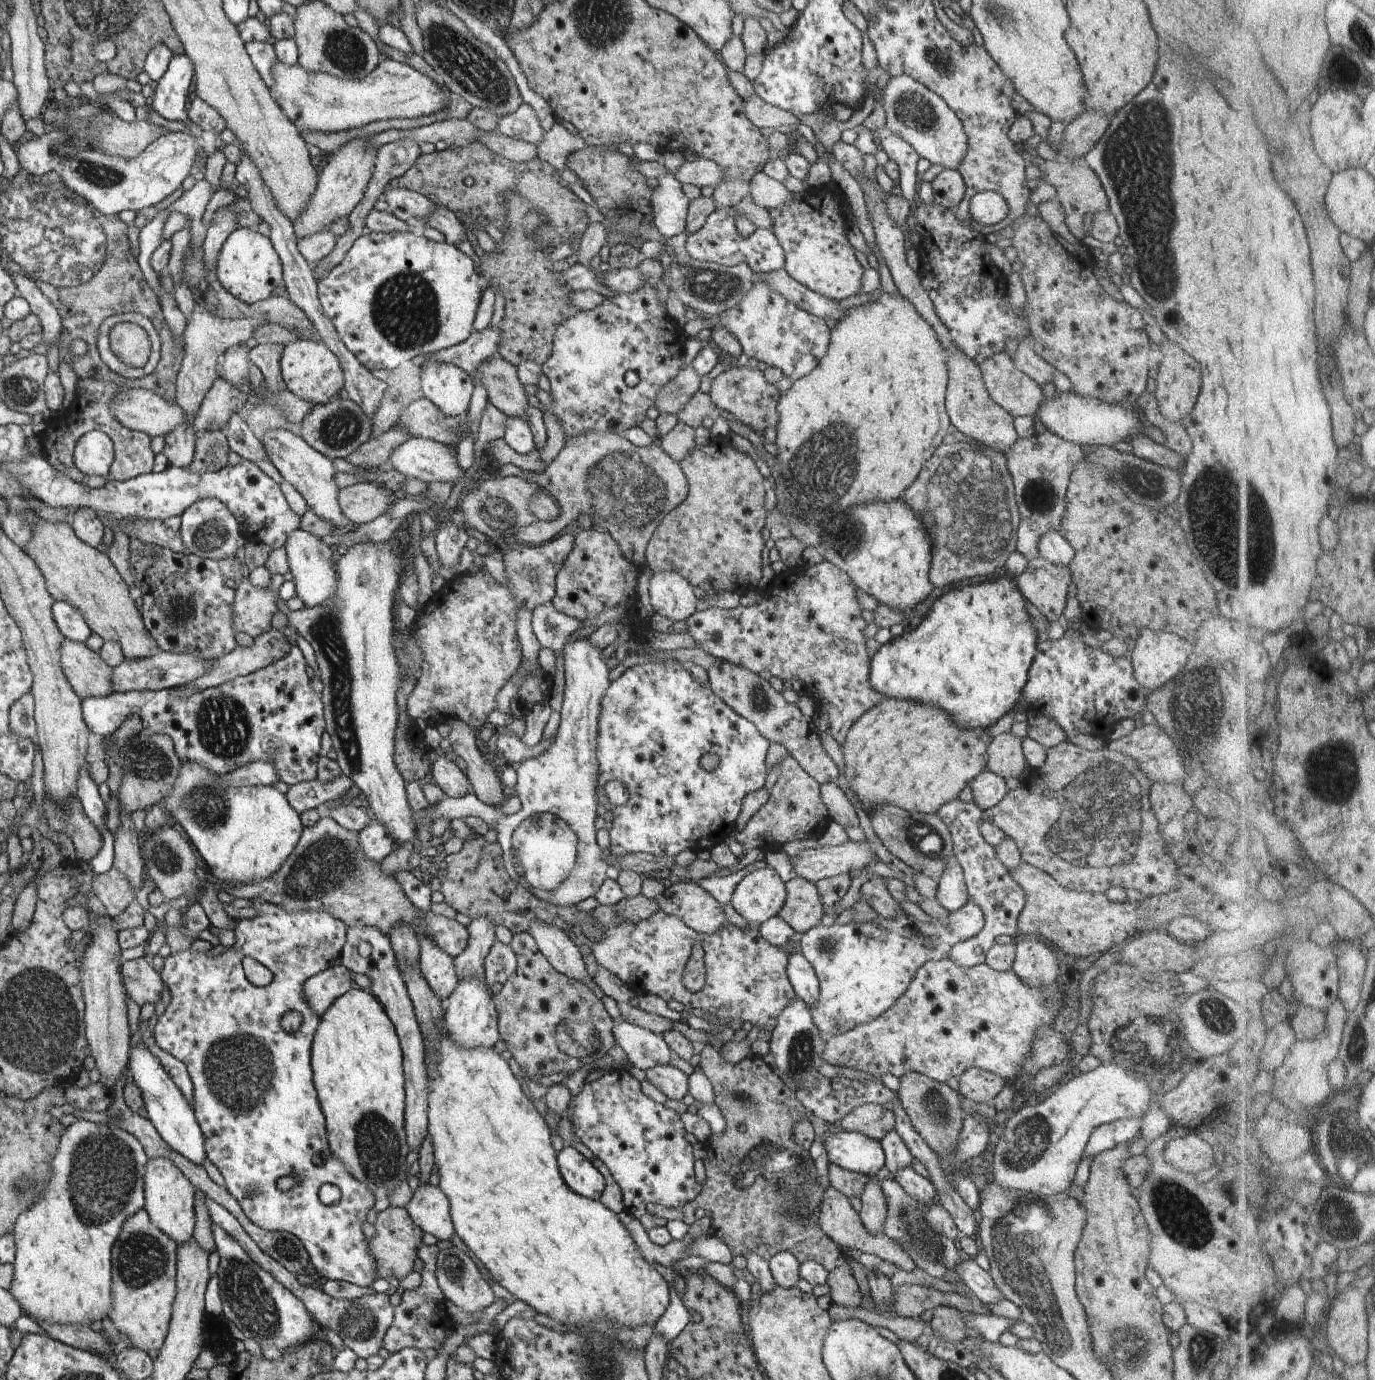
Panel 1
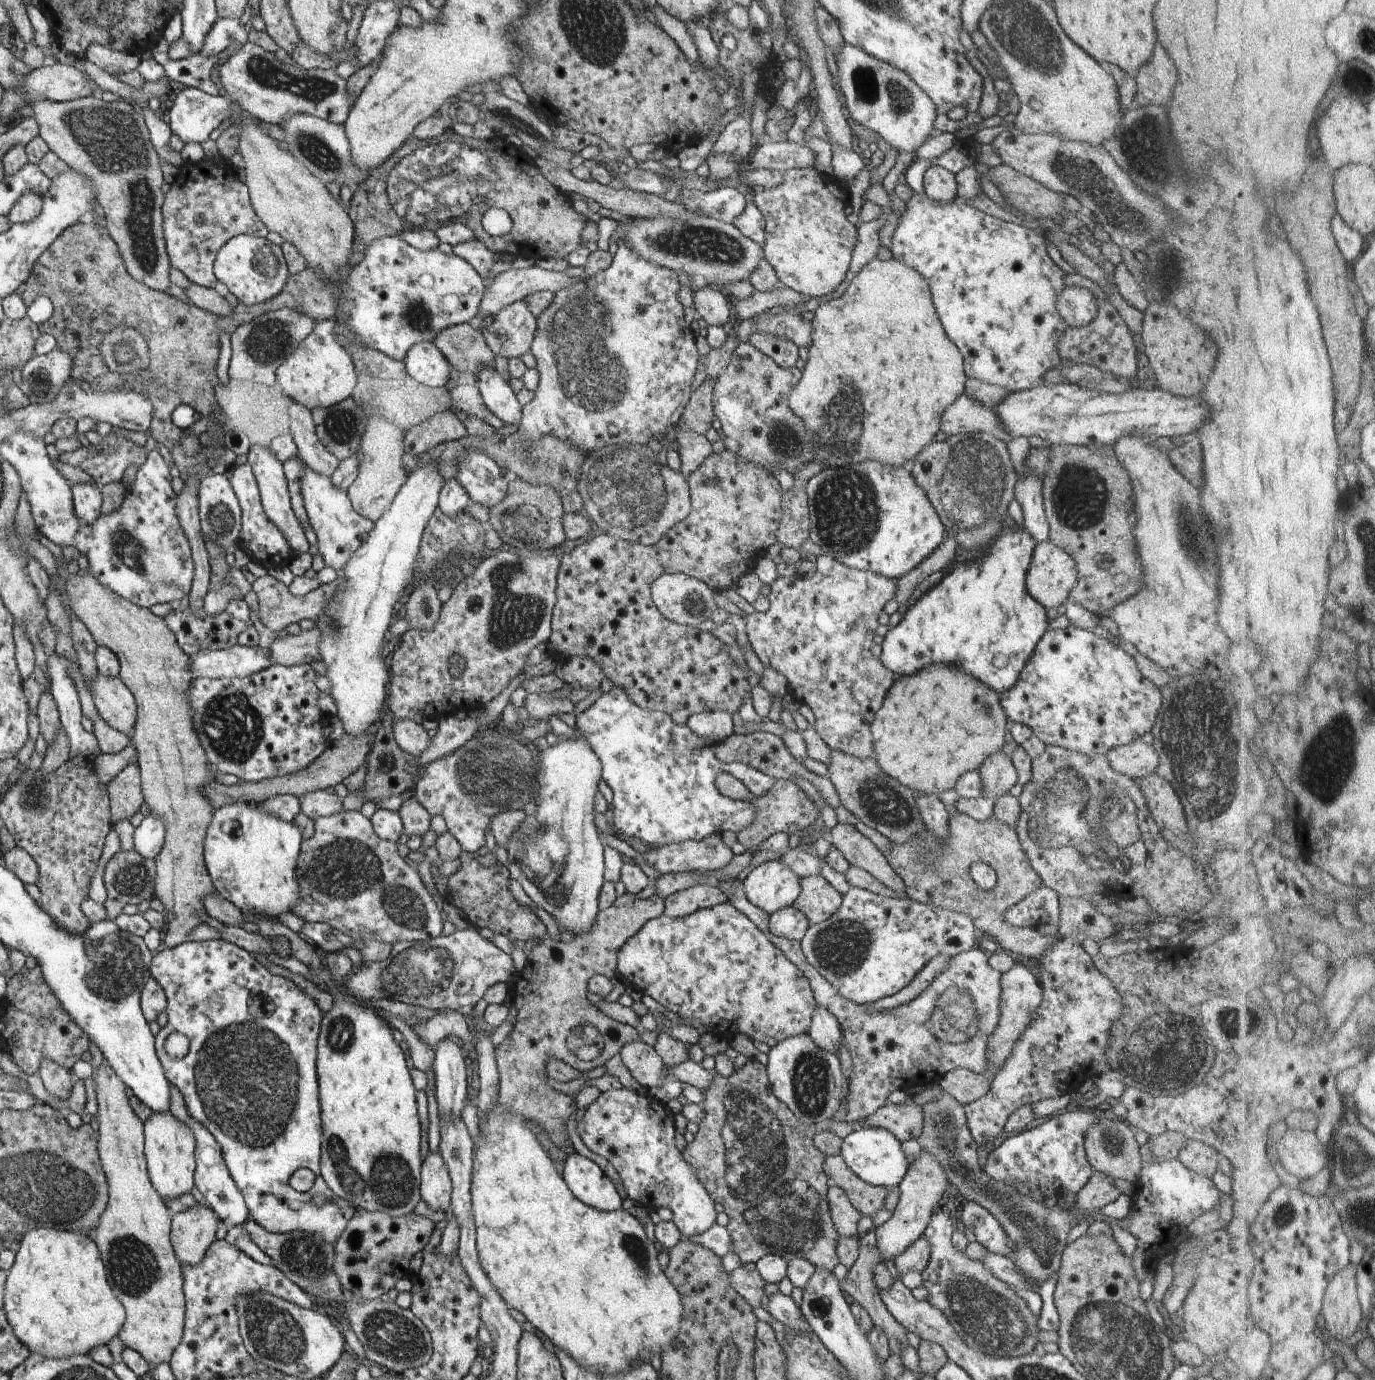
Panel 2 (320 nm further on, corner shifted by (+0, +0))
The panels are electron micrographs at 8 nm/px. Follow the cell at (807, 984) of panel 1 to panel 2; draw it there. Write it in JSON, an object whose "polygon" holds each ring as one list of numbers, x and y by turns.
{"polygon":[[817,1004,808,1035,816,1043,816,1046,823,1048,830,1054,838,1054,843,1032,838,1019,828,1009]]}

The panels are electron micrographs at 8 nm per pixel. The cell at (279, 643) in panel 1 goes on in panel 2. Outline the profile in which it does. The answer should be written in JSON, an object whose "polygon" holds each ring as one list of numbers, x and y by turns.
{"polygon":[[315,626,310,630,302,630,298,635,288,634,280,639,274,637,269,647,272,664,294,666,321,660,319,642,322,636,320,627]]}

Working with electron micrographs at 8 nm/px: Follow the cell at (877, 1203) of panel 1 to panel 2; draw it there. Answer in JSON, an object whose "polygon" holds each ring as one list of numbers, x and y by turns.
{"polygon":[[860,1244,859,1257,854,1263,854,1266,847,1272,846,1277,841,1280,841,1288,846,1294,852,1296,854,1302,862,1306,864,1310,867,1310,867,1313,872,1319,873,1326,887,1334,890,1354,900,1356,901,1352,909,1345,906,1337,906,1329,888,1312,887,1306,880,1298,880,1289,873,1281,873,1268,880,1262,882,1260,877,1248,869,1249]]}

